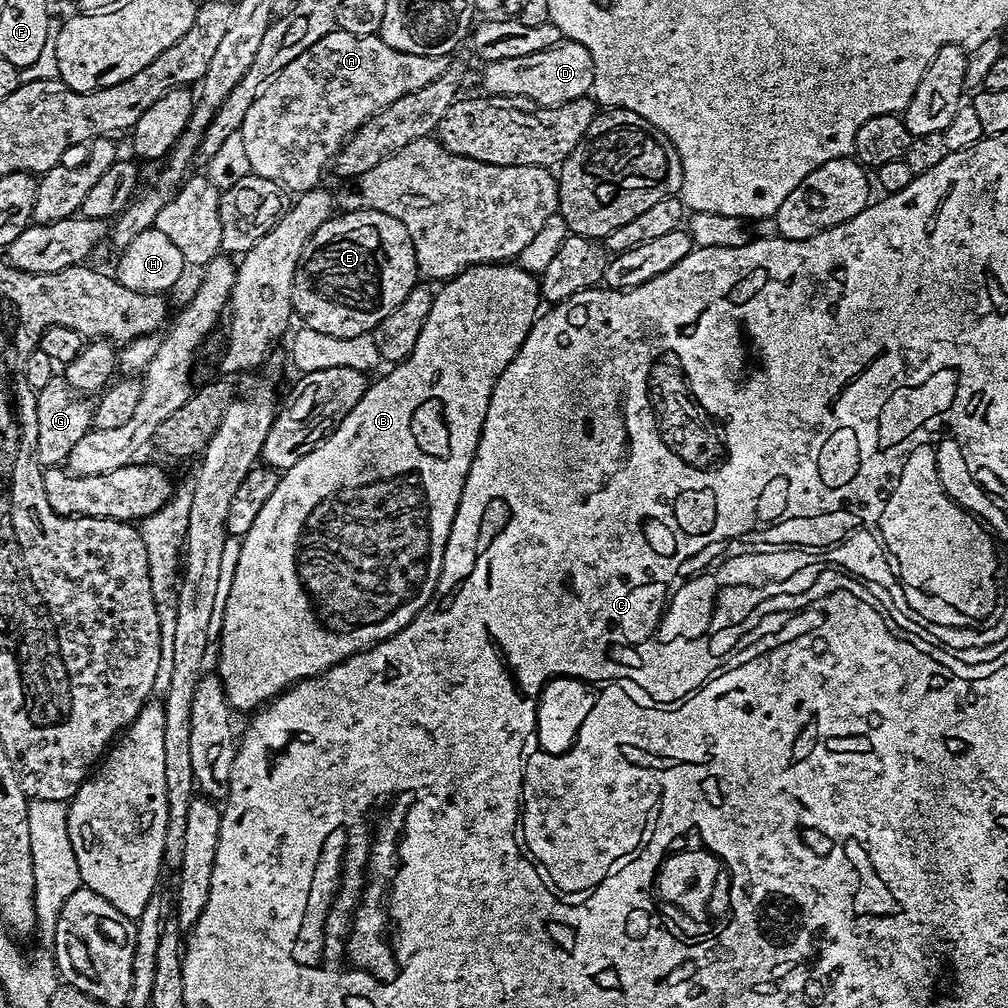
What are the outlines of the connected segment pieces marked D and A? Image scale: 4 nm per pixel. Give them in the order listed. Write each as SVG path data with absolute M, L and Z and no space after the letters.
M565 39L538 54L522 58L494 60L483 65L483 91L490 96L521 96L533 105L549 108L589 95L594 82L594 62L590 50L578 42Z
M334 30L326 38L318 38L310 50L298 54L281 72L273 76L246 112L239 132L245 142L251 171L257 176L272 180L289 193L309 192L321 183L324 167L335 161L344 141L380 109L398 102L414 90L422 90L430 82L445 75L445 61L438 56L406 54L394 50L380 40L379 35L355 36Z

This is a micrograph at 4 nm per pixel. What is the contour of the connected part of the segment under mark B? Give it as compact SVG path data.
M487 262L484 264L473 264L464 269L462 272L457 272L443 285L444 288L435 293L432 297L432 305L430 312L418 334L418 340L414 342L414 348L404 360L399 361L381 380L373 379L368 385L368 389L362 398L358 398L358 404L352 410L344 413L340 417L337 425L332 432L322 443L316 445L314 450L310 450L310 454L306 454L298 462L294 462L294 466L283 469L278 486L274 486L274 494L270 494L270 498L266 498L266 506L262 506L262 510L258 510L258 518L254 518L254 526L250 526L250 530L239 541L240 553L236 556L236 569L232 572L232 585L228 588L228 601L224 604L224 625L220 628L220 669L218 675L220 683L224 686L224 691L227 695L229 705L233 709L252 708L256 710L265 702L271 701L273 698L280 695L286 688L291 688L292 685L300 680L309 680L312 676L319 676L321 672L325 672L327 668L334 667L335 664L340 664L347 656L353 656L355 652L362 652L365 648L370 648L377 644L379 640L384 640L388 636L394 635L398 630L402 630L407 624L417 615L422 609L428 605L428 600L432 597L433 585L429 582L436 581L442 570L442 558L444 557L444 547L448 541L450 534L450 526L454 520L454 514L458 508L462 486L466 482L466 474L470 470L470 462L476 453L476 447L480 441L480 431L484 425L486 418L486 410L490 406L490 394L494 390L497 378L502 374L502 370L506 370L506 366L510 366L510 362L518 354L518 350L522 346L522 342L528 337L528 331L532 325L536 323L538 309L536 307L542 304L540 294L540 285L535 275L531 276L524 268L515 268L515 263L512 262Z

